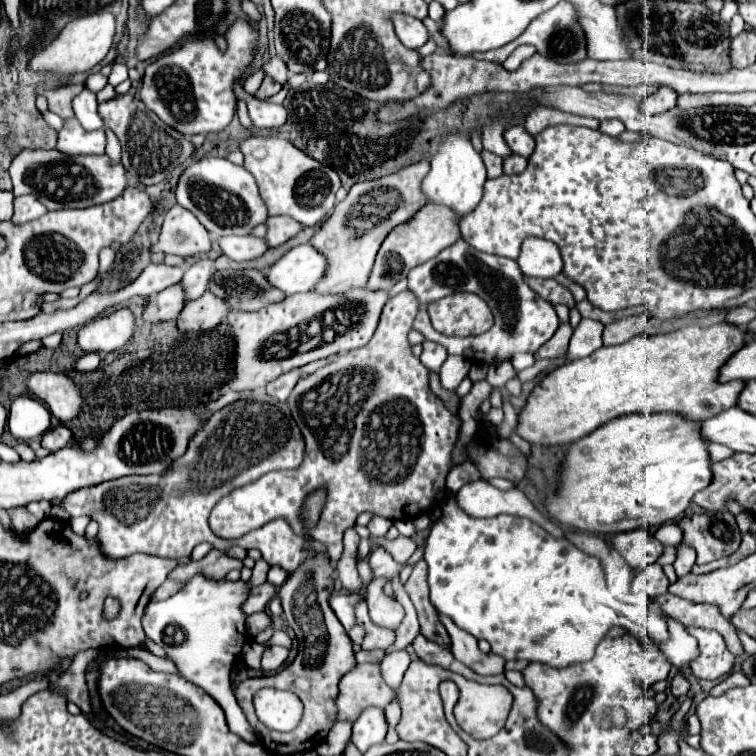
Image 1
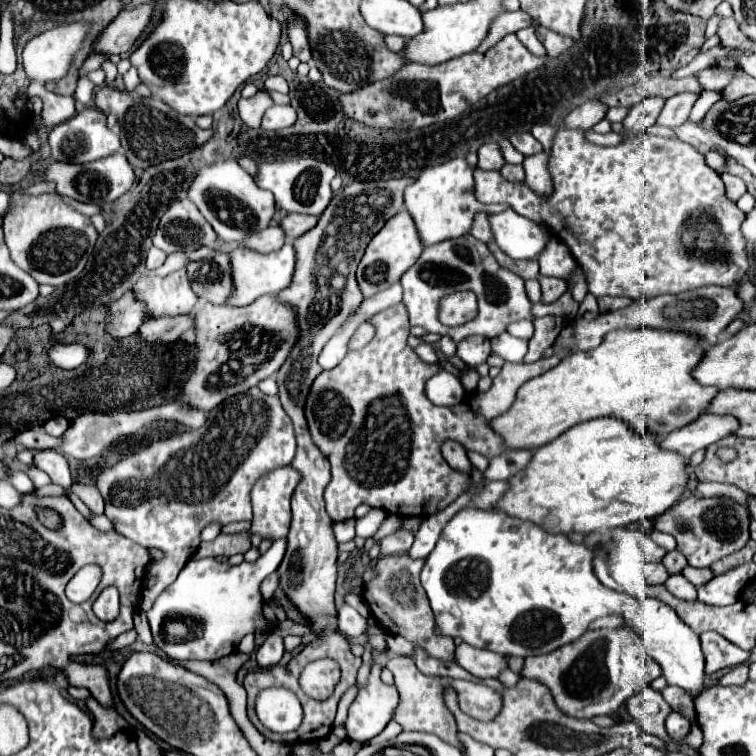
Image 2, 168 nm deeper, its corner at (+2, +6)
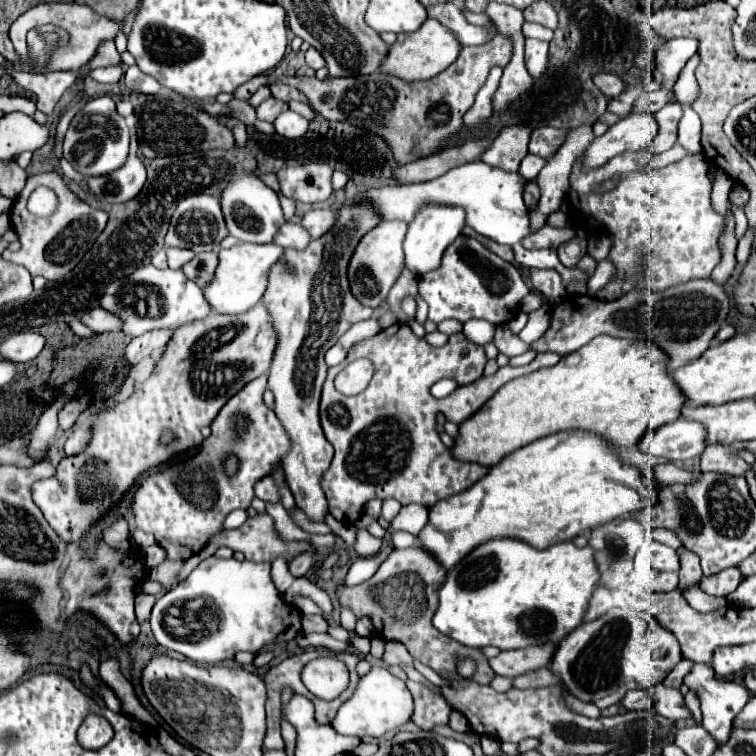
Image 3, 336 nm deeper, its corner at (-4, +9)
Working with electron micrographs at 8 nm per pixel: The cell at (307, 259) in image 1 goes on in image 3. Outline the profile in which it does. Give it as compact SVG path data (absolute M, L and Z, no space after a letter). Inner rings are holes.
M238 243L230 249L222 249L220 263L216 269L216 279L204 289L204 297L208 299L210 307L214 307L218 313L228 313L228 315L238 315L254 307L258 301L262 301L270 267L278 263L282 255L284 255L284 249L274 243L266 243L266 245Z

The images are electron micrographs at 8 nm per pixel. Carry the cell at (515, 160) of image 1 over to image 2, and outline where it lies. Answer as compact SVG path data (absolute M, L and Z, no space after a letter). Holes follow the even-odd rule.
M504 164L504 168L500 170L500 174L502 174L506 180L512 180L512 182L520 182L520 180L524 180L524 168L522 168L522 166Z

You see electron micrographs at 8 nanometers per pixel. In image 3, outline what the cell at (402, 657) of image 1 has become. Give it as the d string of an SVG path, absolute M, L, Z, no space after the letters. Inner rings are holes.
M374 665L370 673L360 677L360 683L354 695L338 709L338 715L332 721L332 727L340 735L356 735L356 737L382 737L386 731L392 731L406 723L412 715L412 695L402 679L388 673L386 667Z

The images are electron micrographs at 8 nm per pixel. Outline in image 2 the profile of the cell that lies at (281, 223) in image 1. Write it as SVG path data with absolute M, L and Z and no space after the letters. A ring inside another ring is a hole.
M288 214L288 216L282 218L280 226L284 228L286 236L294 240L294 238L306 234L308 230L312 230L316 226L316 222L318 222L316 216L308 216L308 214Z

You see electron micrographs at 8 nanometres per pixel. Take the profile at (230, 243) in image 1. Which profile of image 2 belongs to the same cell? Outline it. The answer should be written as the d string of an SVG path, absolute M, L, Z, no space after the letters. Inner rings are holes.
M270 226L270 228L262 230L260 234L252 234L252 238L244 240L244 246L258 250L258 252L280 250L284 244L286 244L286 236L280 226Z

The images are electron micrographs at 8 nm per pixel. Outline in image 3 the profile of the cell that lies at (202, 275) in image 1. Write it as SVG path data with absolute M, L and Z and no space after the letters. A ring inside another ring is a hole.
M154 265L138 267L130 277L108 283L100 297L100 307L116 313L124 321L124 333L132 337L152 329L178 329L184 323L204 319L210 313L202 289L194 281L186 279L180 269L156 269Z

